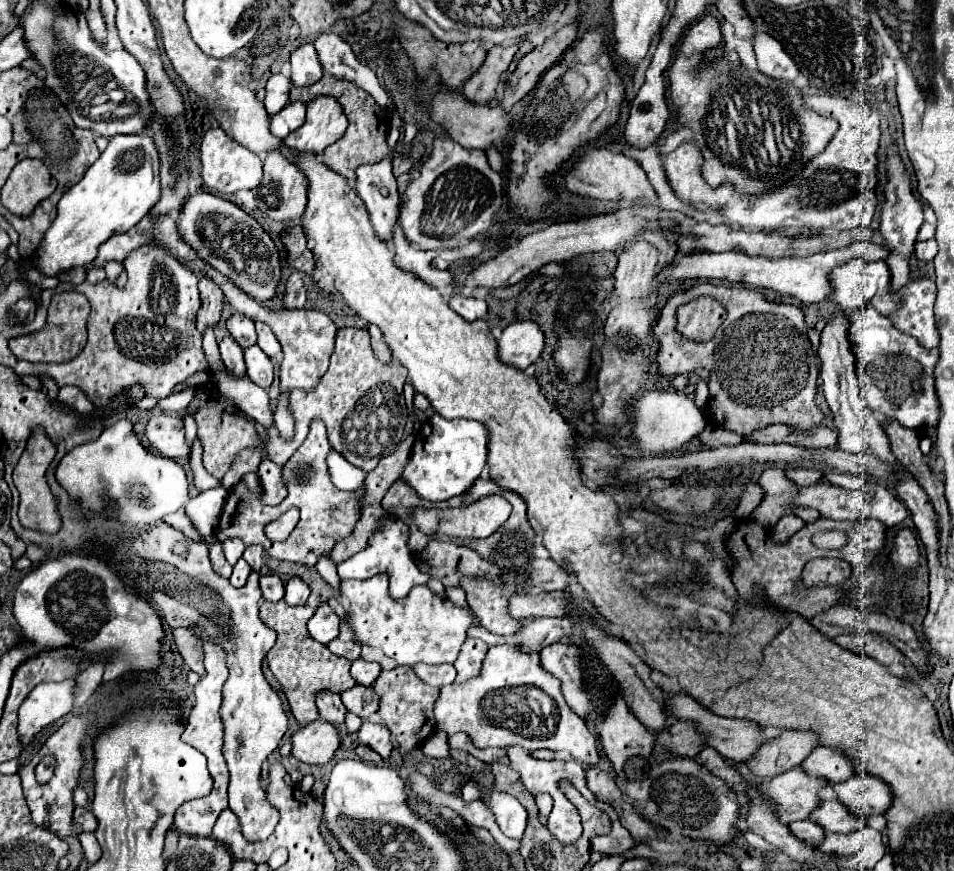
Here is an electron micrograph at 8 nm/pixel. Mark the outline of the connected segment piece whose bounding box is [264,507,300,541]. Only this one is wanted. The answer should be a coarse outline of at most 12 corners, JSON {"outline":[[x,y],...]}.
{"outline":[[292,507],[265,527],[272,541],[284,541],[299,519],[299,509]]}

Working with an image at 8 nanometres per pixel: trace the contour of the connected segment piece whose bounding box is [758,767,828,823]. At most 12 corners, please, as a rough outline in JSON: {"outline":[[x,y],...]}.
{"outline":[[800,767],[758,789],[784,823],[808,819],[828,781]]}

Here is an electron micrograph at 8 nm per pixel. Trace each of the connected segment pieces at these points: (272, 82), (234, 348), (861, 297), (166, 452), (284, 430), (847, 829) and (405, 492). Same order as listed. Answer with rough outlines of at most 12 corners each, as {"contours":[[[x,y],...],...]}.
{"contours":[[[282,73],[268,79],[268,115],[278,113],[288,103],[292,81]],[[226,335],[220,355],[228,371],[244,375],[242,347]],[[884,261],[832,269],[834,301],[856,313],[890,289]],[[152,415],[146,437],[164,457],[188,457],[180,417]],[[280,393],[274,411],[274,425],[280,437],[294,433],[292,409],[288,395]],[[824,801],[810,815],[830,833],[852,833],[864,823],[840,801]],[[402,479],[394,481],[382,505],[396,519],[424,499]]]}

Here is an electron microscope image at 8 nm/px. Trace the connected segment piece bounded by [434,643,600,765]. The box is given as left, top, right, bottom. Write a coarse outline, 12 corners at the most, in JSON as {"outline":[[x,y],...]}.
{"outline":[[490,647],[446,685],[436,727],[474,747],[520,745],[598,765],[540,653]]}

